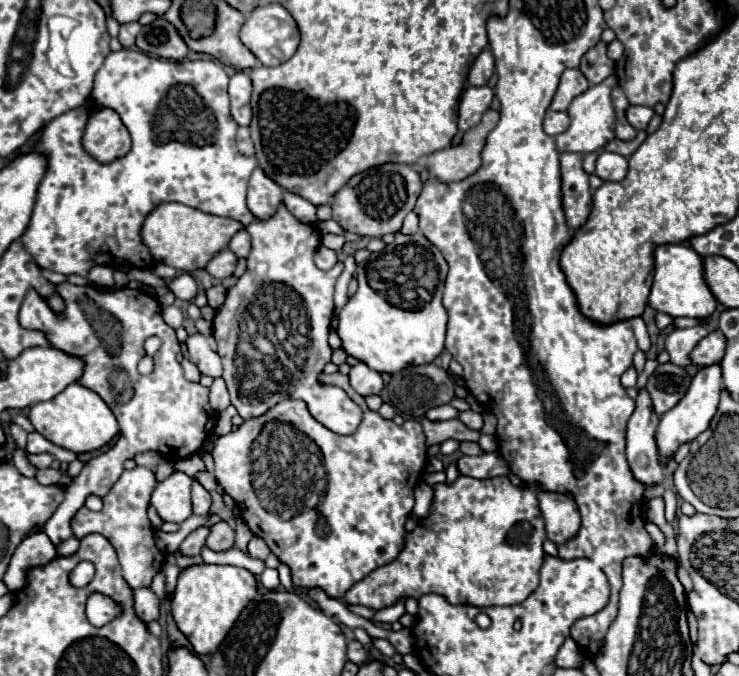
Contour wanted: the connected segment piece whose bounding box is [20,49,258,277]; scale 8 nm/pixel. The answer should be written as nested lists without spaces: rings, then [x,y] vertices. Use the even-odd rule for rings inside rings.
[[[130,49],[110,53],[96,73],[88,105],[76,107],[52,119],[42,129],[40,143],[34,147],[48,157],[48,171],[38,187],[30,225],[20,241],[36,263],[42,269],[64,275],[78,273],[82,277],[88,277],[88,271],[96,265],[152,269],[154,259],[142,243],[140,231],[146,215],[160,203],[168,201],[184,203],[210,215],[232,217],[242,225],[248,225],[254,215],[246,207],[246,187],[258,163],[256,157],[240,155],[236,147],[238,125],[230,115],[226,89],[228,75],[224,67],[214,61],[168,61]],[[92,103],[114,109],[132,137],[132,149],[112,163],[98,163],[82,147],[84,127],[88,123]]]

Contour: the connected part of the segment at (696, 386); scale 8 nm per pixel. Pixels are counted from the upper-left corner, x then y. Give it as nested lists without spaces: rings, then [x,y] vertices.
[[[710,365],[710,367],[702,367],[696,377],[692,379],[692,385],[688,389],[688,393],[682,397],[682,401],[672,407],[670,411],[666,411],[660,419],[660,425],[656,429],[656,447],[658,447],[658,457],[660,463],[668,463],[668,459],[676,453],[676,449],[682,443],[690,443],[692,439],[696,439],[702,431],[708,429],[716,407],[718,407],[718,399],[720,399],[720,389],[722,389],[722,371],[720,365]]]

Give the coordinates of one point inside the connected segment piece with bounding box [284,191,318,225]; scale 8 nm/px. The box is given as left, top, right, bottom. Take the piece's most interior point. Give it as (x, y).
(303, 211)

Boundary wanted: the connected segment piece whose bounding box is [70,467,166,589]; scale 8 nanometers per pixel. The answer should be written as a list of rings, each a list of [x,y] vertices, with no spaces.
[[[136,467],[132,471],[124,471],[120,475],[120,479],[114,483],[114,487],[110,489],[110,493],[102,499],[104,507],[102,511],[94,513],[88,507],[82,507],[74,517],[72,517],[72,533],[76,539],[82,539],[90,533],[100,533],[104,535],[112,547],[118,553],[118,559],[122,563],[122,571],[124,571],[124,579],[128,581],[128,585],[132,589],[138,587],[150,587],[154,575],[162,569],[164,563],[164,551],[160,551],[156,547],[156,539],[154,539],[154,529],[150,525],[150,519],[146,515],[146,507],[150,503],[150,495],[156,487],[156,479],[154,473],[146,467]]]

